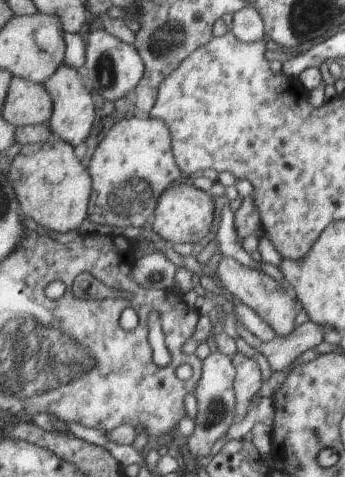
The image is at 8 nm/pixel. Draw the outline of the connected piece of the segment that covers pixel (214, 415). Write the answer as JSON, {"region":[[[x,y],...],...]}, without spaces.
{"region":[[[217,350],[215,353],[211,352],[202,362],[203,369],[200,381],[193,393],[197,402],[195,427],[193,433],[188,437],[188,449],[195,459],[205,457],[213,449],[215,441],[223,433],[227,433],[227,429],[235,421],[235,407],[237,407],[235,391],[236,366],[231,363],[231,356]]]}

